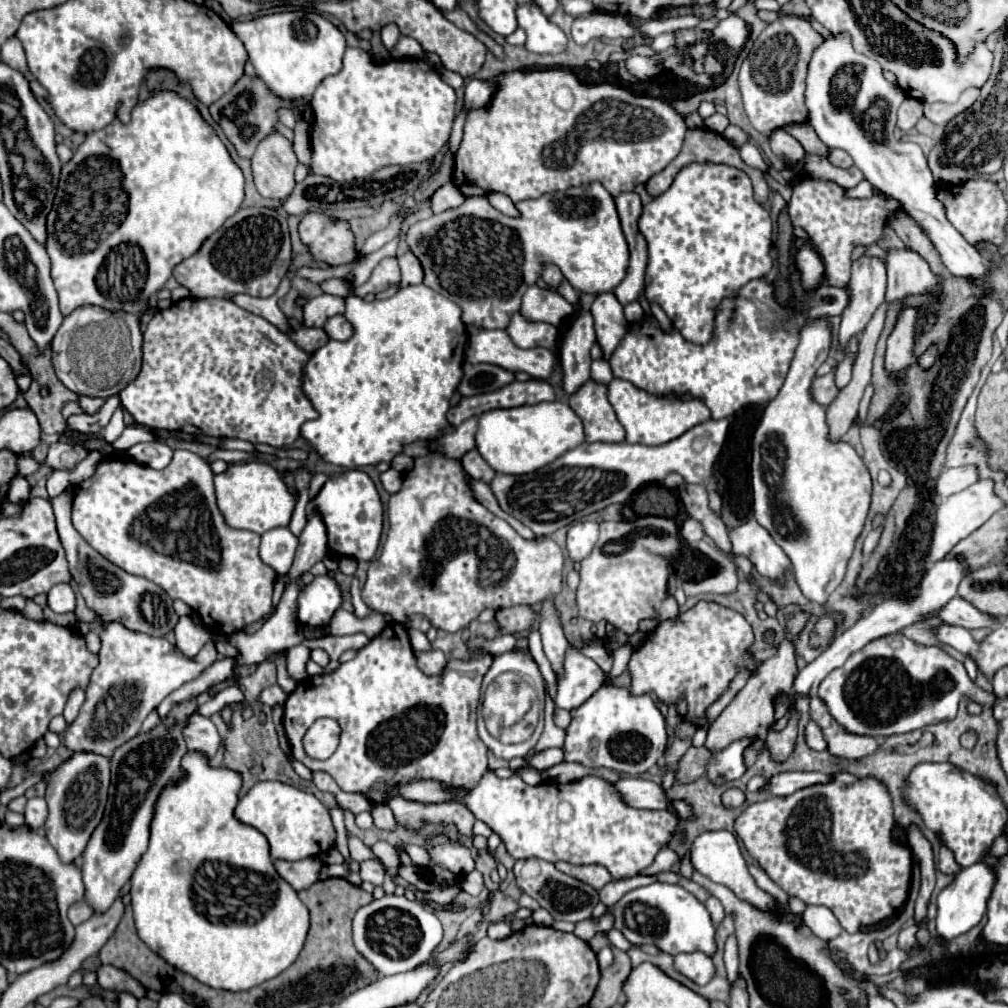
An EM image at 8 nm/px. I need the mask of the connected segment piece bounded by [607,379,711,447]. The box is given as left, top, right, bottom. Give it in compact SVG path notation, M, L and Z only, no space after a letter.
M613 379L607 385L607 397L609 397L611 407L617 413L619 423L625 427L627 443L643 443L643 445L651 445L651 447L665 445L667 441L681 437L685 431L689 431L691 427L695 427L699 423L705 423L711 417L709 409L699 399L681 401L675 397L655 397L643 389L637 389L633 383L629 383L625 379Z

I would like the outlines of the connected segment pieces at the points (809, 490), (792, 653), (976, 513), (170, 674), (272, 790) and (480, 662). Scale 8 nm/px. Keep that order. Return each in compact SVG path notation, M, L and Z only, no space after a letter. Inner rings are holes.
M807 317L807 323L799 331L799 345L795 349L787 379L779 395L767 405L755 429L751 462L753 516L771 533L771 537L775 537L777 545L791 559L793 573L803 595L819 604L825 604L827 597L845 577L847 561L853 553L857 537L863 531L871 499L871 477L865 463L849 443L829 441L825 409L811 397L811 381L819 365L827 361L831 343L831 321L823 317ZM773 433L779 435L787 455L777 493L763 480L761 469L761 445ZM783 505L787 505L789 513L793 515L793 527L785 525L785 531L775 525L775 513Z
M783 639L777 647L777 653L769 659L765 659L759 667L757 673L749 677L747 685L737 693L737 697L733 699L733 703L719 715L719 719L711 725L709 735L707 735L707 747L711 751L715 749L723 749L727 747L731 741L743 739L743 737L757 737L757 741L753 743L751 749L747 749L745 753L745 763L753 765L755 759L759 757L761 749L763 749L763 737L767 733L767 725L773 721L775 715L775 699L779 695L787 695L791 693L791 685L795 675L799 673L797 669L797 651L795 651L795 643L791 639Z
M989 479L977 481L971 487L963 489L961 493L955 493L951 497L939 501L937 509L935 509L935 529L931 533L931 545L929 545L927 555L923 557L923 561L939 561L939 559L943 559L945 553L949 553L951 547L959 539L965 539L975 529L979 529L1001 507L1003 507L1003 501L993 493L993 481L989 481Z
M109 623L101 629L99 663L91 673L85 689L85 703L79 709L77 719L67 727L63 743L73 753L99 753L111 757L111 753L133 739L145 717L183 683L199 677L217 659L215 639L199 651L195 659L185 657L175 645L163 637L151 637L135 633L121 623Z
M263 781L251 787L251 791L239 801L235 815L239 821L259 829L267 837L273 861L299 861L307 857L319 857L335 847L335 827L327 807L315 795L281 781Z
M389 623L381 635L361 647L355 659L331 673L303 679L285 703L283 725L293 757L311 771L327 771L345 793L365 793L373 803L389 805L395 819L417 831L423 823L455 823L461 835L471 835L475 817L459 803L421 805L401 797L387 799L387 787L413 779L437 779L451 785L473 787L487 771L487 749L479 741L475 709L483 675L493 657L481 655L459 661L449 659L443 675L429 677L415 665L407 629ZM319 717L333 717L341 727L337 751L325 759L311 759L303 751L303 735Z

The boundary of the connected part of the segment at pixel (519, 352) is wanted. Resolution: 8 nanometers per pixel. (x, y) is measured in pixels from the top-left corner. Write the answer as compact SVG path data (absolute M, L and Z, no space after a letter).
M483 329L483 331L475 333L475 335L471 335L469 343L465 347L465 355L463 357L469 363L491 363L491 365L499 365L499 367L503 367L507 371L513 371L513 373L525 371L525 373L529 373L535 379L547 379L553 373L553 365L555 365L553 351L549 351L545 347L521 349L521 347L517 347L511 341L511 337L503 329L493 329L493 331Z

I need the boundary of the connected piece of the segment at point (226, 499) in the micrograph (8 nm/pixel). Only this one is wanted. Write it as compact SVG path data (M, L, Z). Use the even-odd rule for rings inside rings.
M249 461L241 465L229 465L221 475L215 475L217 505L225 515L227 525L235 529L247 529L263 535L273 527L287 527L297 503L297 495L289 491L283 475L267 463Z

